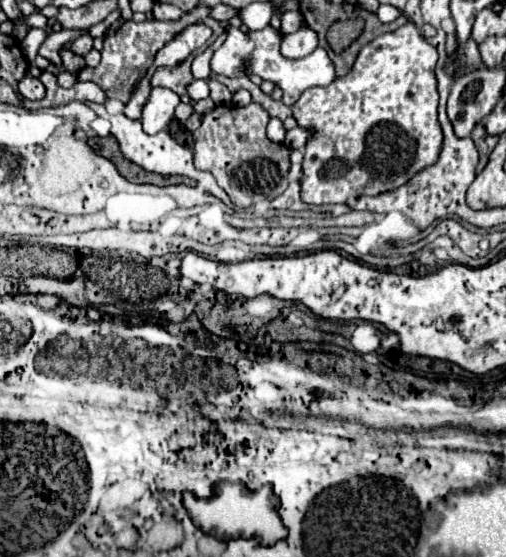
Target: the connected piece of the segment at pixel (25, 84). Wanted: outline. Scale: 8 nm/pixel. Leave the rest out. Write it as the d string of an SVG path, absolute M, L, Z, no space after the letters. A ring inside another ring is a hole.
M25 75L19 81L19 93L21 93L21 97L35 101L35 99L43 99L45 97L45 87L43 87L43 83L39 79Z

